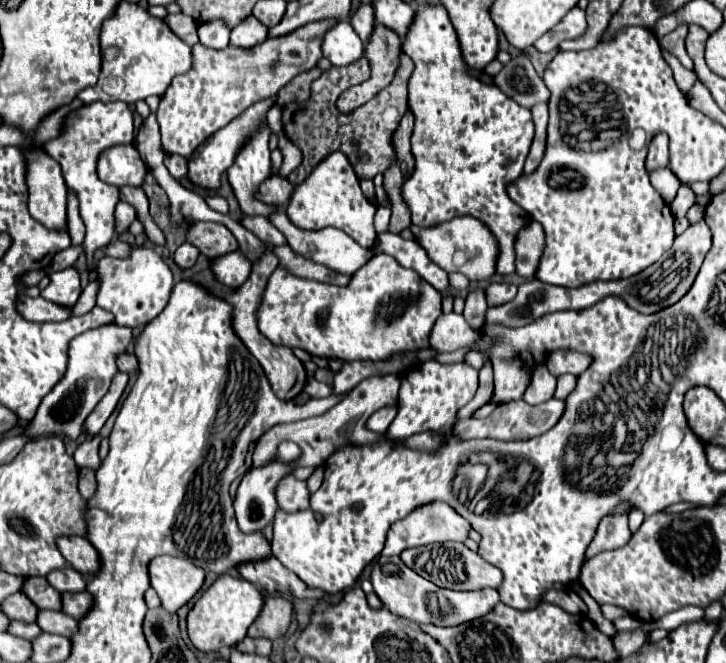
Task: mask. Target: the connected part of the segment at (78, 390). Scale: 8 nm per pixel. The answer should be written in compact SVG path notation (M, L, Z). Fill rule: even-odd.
M108 323L98 329L90 329L70 341L70 357L68 357L68 371L56 383L56 387L42 399L34 421L30 423L26 435L40 437L40 435L66 435L76 439L82 433L84 419L90 411L98 405L98 401L106 395L112 377L118 373L116 359L120 353L128 349L132 343L132 329L122 327L118 323Z

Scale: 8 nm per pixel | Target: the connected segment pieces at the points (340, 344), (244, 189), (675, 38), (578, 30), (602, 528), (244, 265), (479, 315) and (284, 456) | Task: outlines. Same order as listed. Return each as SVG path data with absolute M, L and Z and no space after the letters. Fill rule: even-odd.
M374 255L362 269L358 269L346 287L326 285L318 281L308 281L286 273L278 267L266 285L264 299L258 311L260 331L276 345L300 347L316 357L342 359L342 361L378 361L388 359L396 351L418 351L428 347L430 331L436 319L442 315L442 293L428 285L416 271L404 269L390 255ZM328 309L326 323L320 323L320 313Z
M264 127L258 135L254 135L254 139L250 139L250 143L246 143L246 149L238 153L238 159L226 171L234 195L240 203L240 209L250 217L256 215L270 217L272 213L278 211L278 205L264 203L256 197L258 187L272 175L268 137L270 137L270 129Z
M682 25L676 28L676 31L672 31L672 33L664 35L664 37L658 37L658 43L660 43L660 47L662 47L664 51L674 53L685 68L693 70L693 61L686 52L685 39L687 34L688 25Z
M574 7L570 11L570 15L566 15L566 19L562 19L562 23L558 23L558 27L554 27L554 31L548 31L546 35L542 35L542 39L538 39L534 43L534 47L538 51L550 51L550 47L556 47L556 43L560 41L566 41L566 39L578 39L582 37L584 33L588 31L588 25L586 25L586 12L579 7ZM540 41L542 43L542 49L540 49Z
M608 513L602 517L596 537L590 543L586 557L592 557L600 551L610 551L624 547L624 543L630 539L630 529L628 529L628 515L626 513Z
M234 251L234 253L228 253L220 259L216 259L212 265L212 271L226 285L240 287L250 277L252 263L240 251Z
M476 289L472 291L468 297L466 297L466 309L464 309L464 317L468 321L468 325L472 329L480 329L482 323L484 323L484 317L486 317L486 297L484 297L484 291L482 289Z
M282 441L278 445L278 453L274 455L274 459L270 463L266 463L264 467L252 467L246 471L246 475L240 481L236 499L234 499L234 511L236 511L236 519L238 525L244 533L252 533L252 531L262 531L266 525L270 525L276 517L276 513L280 511L280 505L276 501L276 489L280 485L280 481L286 475L294 473L294 463L300 459L302 449L292 443L292 441Z

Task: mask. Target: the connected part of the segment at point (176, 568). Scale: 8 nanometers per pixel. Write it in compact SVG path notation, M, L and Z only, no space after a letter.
M160 555L150 563L150 583L156 589L162 607L176 613L186 605L204 583L204 569L182 559Z

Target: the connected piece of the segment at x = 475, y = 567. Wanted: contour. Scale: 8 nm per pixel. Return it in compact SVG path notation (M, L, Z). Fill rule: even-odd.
M436 543L436 545L424 545L416 549L406 549L400 553L402 561L414 569L418 575L426 577L428 581L436 583L438 587L448 587L456 591L474 591L484 587L498 587L502 583L502 571L488 561L484 561L478 553L470 551L464 543Z

